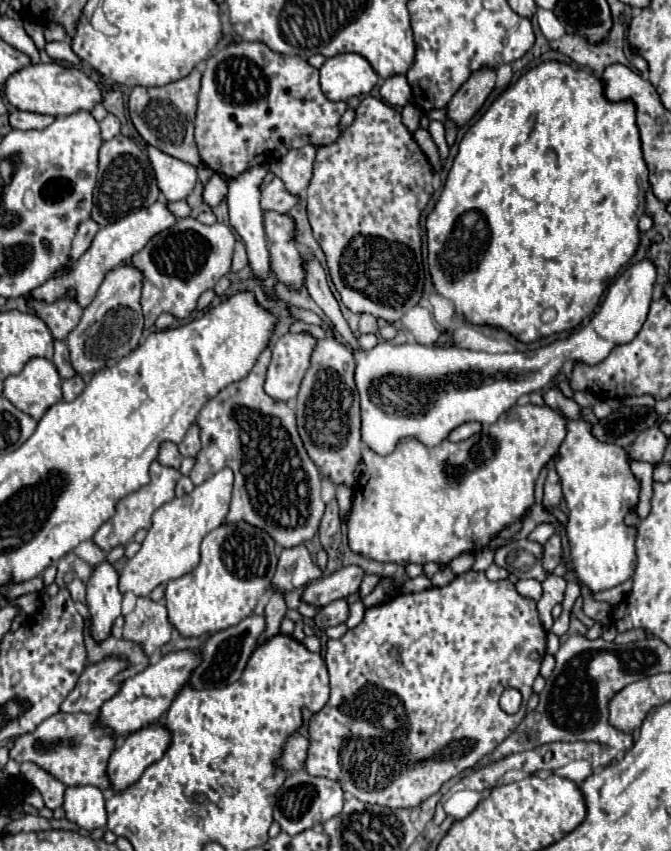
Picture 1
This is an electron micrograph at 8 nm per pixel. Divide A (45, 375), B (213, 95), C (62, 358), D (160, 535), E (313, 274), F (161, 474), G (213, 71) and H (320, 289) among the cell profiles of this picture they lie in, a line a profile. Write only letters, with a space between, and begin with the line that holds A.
A
B G
C
D
E H
F

